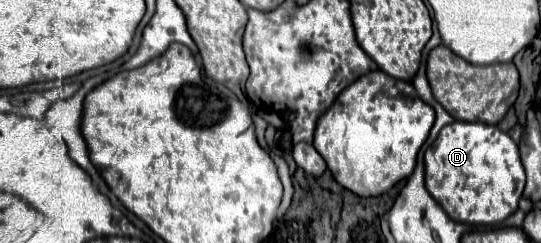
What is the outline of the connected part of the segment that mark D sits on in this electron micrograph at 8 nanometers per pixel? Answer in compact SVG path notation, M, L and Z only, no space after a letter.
M453 122L425 150L425 184L441 208L463 224L497 224L517 210L525 188L519 148L507 132L483 122Z

